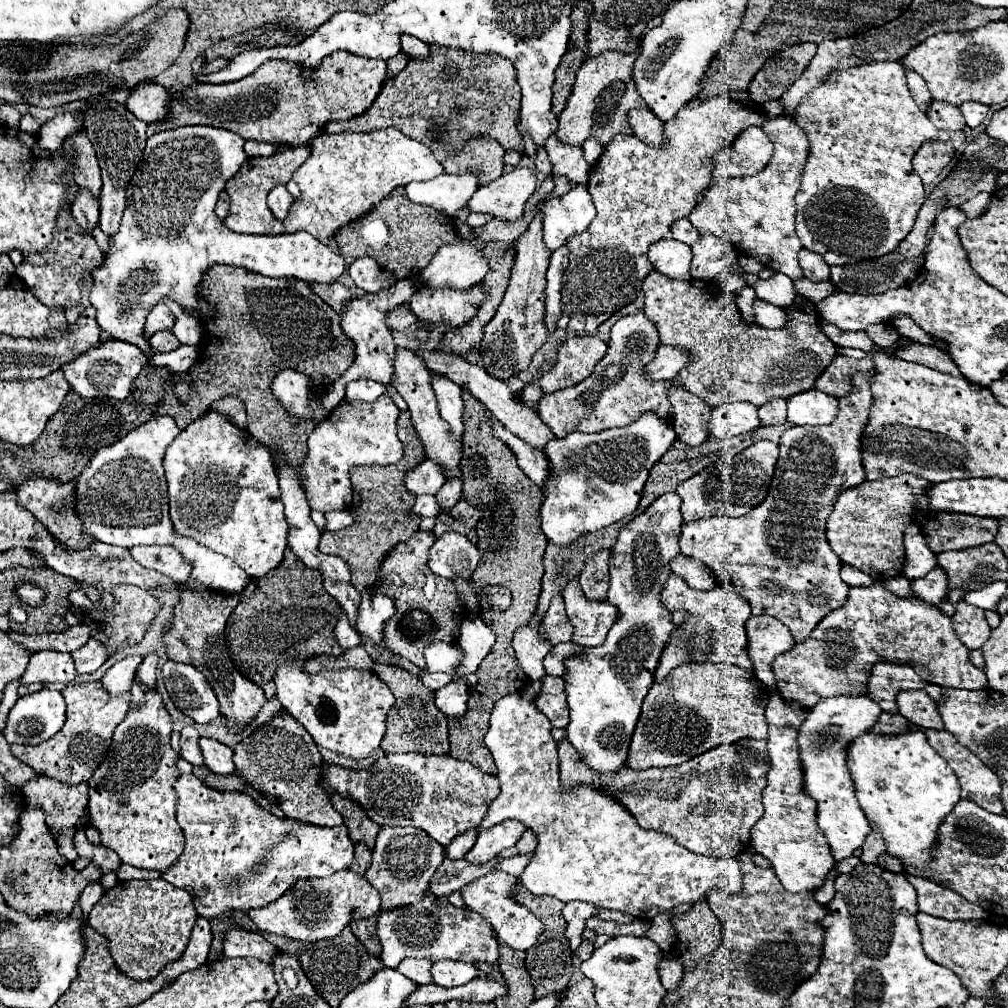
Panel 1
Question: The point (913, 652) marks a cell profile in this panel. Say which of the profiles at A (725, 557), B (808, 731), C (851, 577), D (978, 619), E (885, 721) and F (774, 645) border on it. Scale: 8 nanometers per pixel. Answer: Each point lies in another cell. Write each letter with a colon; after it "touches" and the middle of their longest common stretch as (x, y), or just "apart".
A: touches (824, 618)
B: touches (837, 696)
C: touches (862, 586)
D: touches (957, 635)
E: apart
F: touches (773, 662)

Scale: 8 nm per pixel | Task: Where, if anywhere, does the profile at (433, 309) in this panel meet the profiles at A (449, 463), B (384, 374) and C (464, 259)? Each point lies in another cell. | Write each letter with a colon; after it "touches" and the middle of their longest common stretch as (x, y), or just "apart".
A: apart
B: touches (413, 293)
C: touches (447, 284)

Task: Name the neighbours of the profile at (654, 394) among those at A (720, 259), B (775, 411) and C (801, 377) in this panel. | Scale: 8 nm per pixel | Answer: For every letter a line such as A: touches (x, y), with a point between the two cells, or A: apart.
A: apart
B: apart
C: touches (655, 325)

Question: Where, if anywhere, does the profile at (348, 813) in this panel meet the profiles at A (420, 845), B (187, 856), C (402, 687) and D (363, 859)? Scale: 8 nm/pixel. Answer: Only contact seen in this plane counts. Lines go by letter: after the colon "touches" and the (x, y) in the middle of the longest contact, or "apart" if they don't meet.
A: touches (375, 838)
B: touches (347, 834)
C: apart
D: touches (365, 844)

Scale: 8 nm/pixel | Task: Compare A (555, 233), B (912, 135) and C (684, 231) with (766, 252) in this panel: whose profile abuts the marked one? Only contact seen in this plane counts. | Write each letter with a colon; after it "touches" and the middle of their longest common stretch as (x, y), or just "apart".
A: apart
B: touches (800, 179)
C: touches (693, 226)

